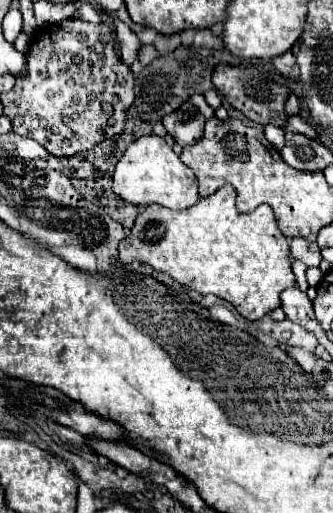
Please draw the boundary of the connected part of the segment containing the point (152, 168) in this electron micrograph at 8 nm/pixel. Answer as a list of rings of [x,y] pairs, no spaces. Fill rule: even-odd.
[[[140,136],[120,156],[114,172],[114,192],[136,206],[160,204],[172,210],[184,210],[194,206],[198,196],[198,180],[194,172],[174,154],[174,150],[158,136]]]

